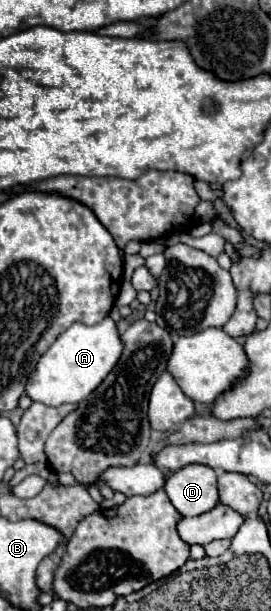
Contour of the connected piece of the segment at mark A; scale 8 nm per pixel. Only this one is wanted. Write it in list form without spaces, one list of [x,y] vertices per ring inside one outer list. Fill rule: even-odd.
[[[109,316],[95,326],[75,322],[63,334],[59,334],[57,340],[49,346],[49,350],[39,358],[35,372],[27,380],[25,392],[31,400],[49,406],[61,406],[67,402],[77,404],[85,400],[85,396],[89,396],[113,370],[121,356],[121,350],[123,342],[117,334],[115,322]]]

